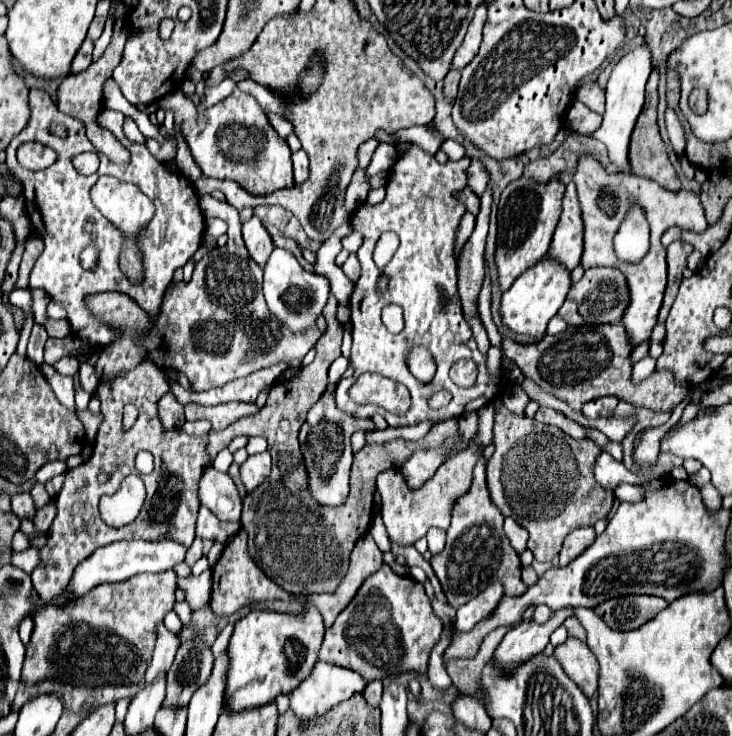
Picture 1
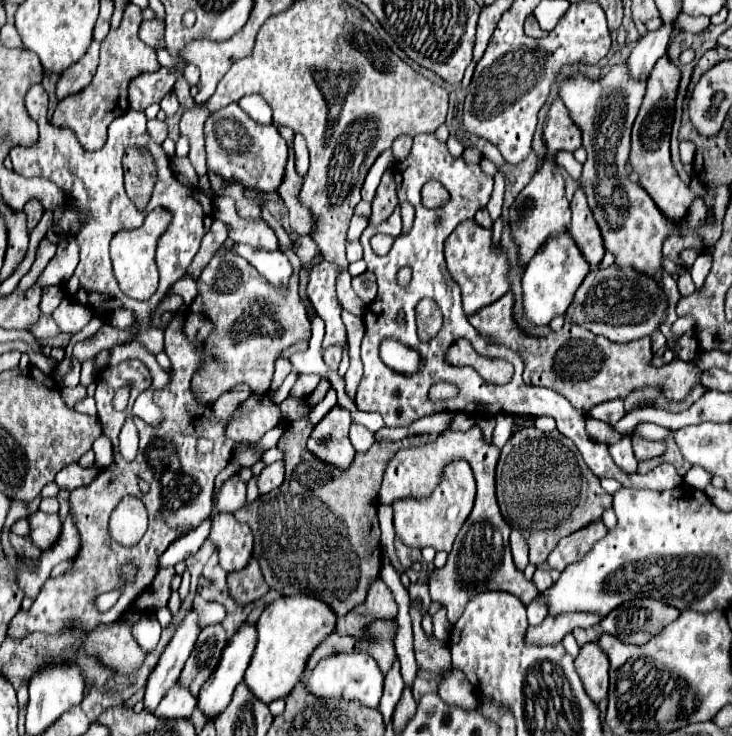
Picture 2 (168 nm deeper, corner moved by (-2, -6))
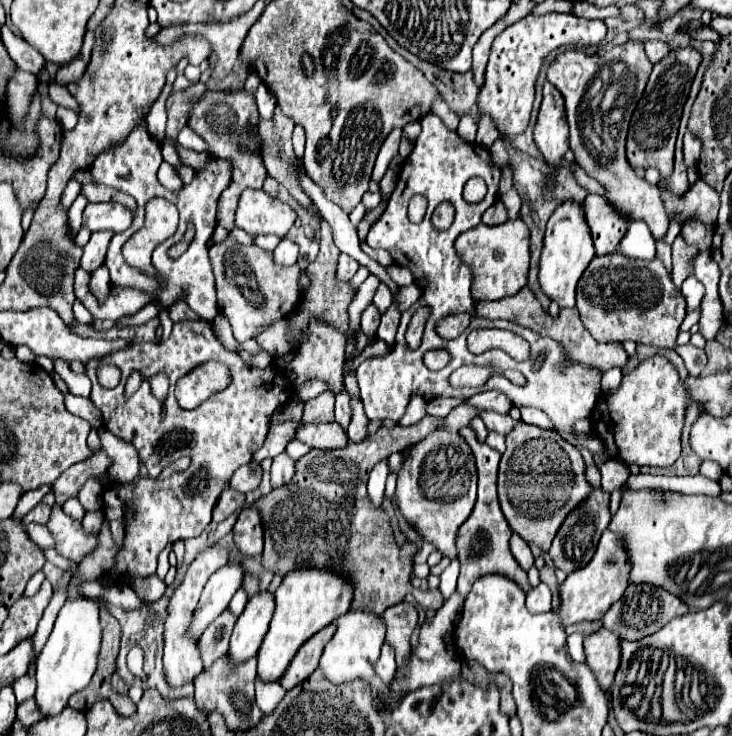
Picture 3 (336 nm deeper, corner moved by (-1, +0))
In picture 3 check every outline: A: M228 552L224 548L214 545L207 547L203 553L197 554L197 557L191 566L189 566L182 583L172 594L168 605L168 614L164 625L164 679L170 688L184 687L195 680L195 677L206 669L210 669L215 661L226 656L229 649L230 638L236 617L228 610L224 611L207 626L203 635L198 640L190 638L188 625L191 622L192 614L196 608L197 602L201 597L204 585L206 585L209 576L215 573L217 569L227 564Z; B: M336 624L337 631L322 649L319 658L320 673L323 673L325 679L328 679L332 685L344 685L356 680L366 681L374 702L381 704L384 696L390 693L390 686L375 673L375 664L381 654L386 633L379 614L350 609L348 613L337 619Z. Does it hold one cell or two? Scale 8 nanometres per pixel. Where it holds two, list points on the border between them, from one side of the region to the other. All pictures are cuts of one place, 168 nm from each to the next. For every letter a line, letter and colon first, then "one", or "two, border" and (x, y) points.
A: two, border (198, 640), (196, 644), (203, 670)
B: one

